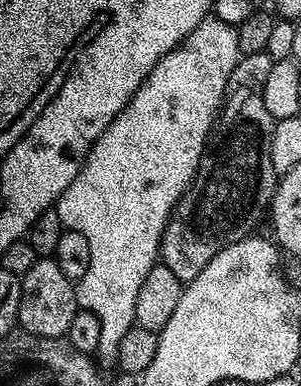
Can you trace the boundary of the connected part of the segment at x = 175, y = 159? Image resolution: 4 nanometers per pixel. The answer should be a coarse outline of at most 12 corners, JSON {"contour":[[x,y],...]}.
{"contour":[[204,19],[94,141],[55,208],[116,364],[241,56]]}

